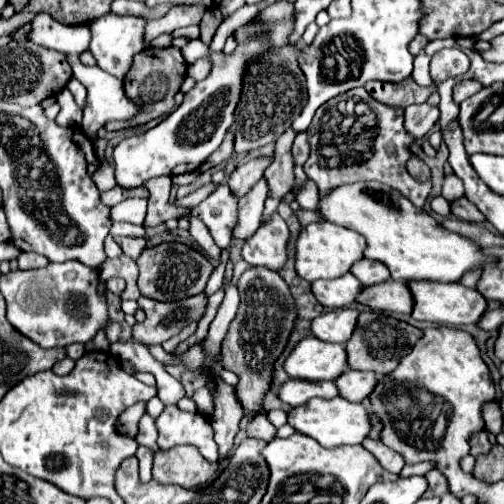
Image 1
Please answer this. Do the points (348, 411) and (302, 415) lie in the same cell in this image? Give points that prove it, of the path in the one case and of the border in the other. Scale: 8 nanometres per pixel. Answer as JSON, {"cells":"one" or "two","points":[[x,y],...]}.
{"cells":"one","points":[[325,415]]}

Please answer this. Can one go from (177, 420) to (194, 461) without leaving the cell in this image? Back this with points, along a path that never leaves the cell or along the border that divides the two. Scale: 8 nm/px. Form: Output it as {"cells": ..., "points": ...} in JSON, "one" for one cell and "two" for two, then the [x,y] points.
{"cells":"two","points":[[160,450],[166,451],[177,445],[192,445],[198,448],[200,454],[206,460],[218,464]]}

